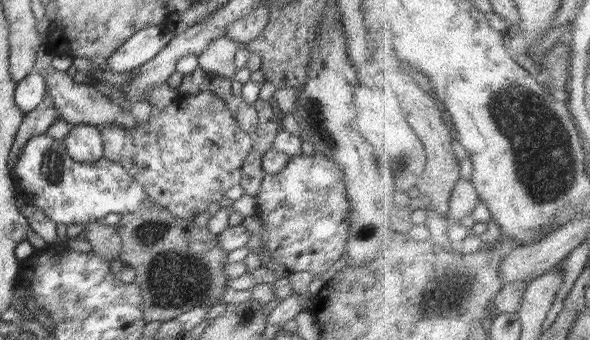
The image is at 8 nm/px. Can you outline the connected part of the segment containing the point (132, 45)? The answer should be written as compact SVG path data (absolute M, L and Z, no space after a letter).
M148 26L137 31L118 51L105 62L105 71L117 73L131 72L157 56L171 40L166 27Z

